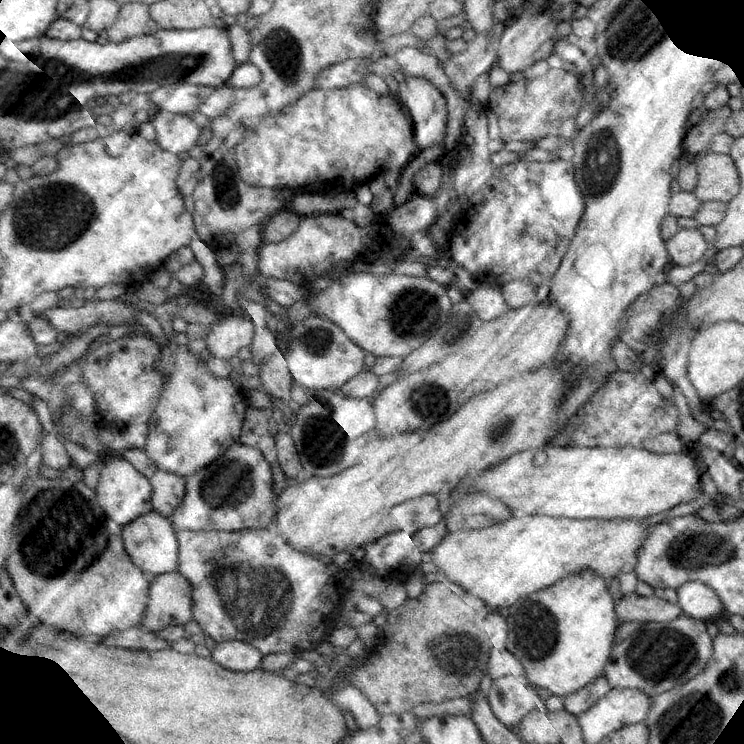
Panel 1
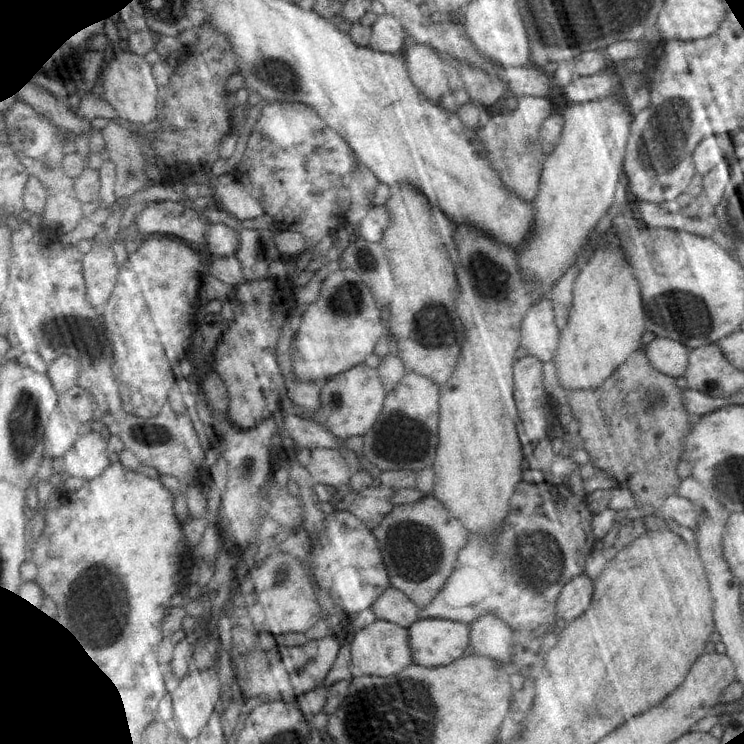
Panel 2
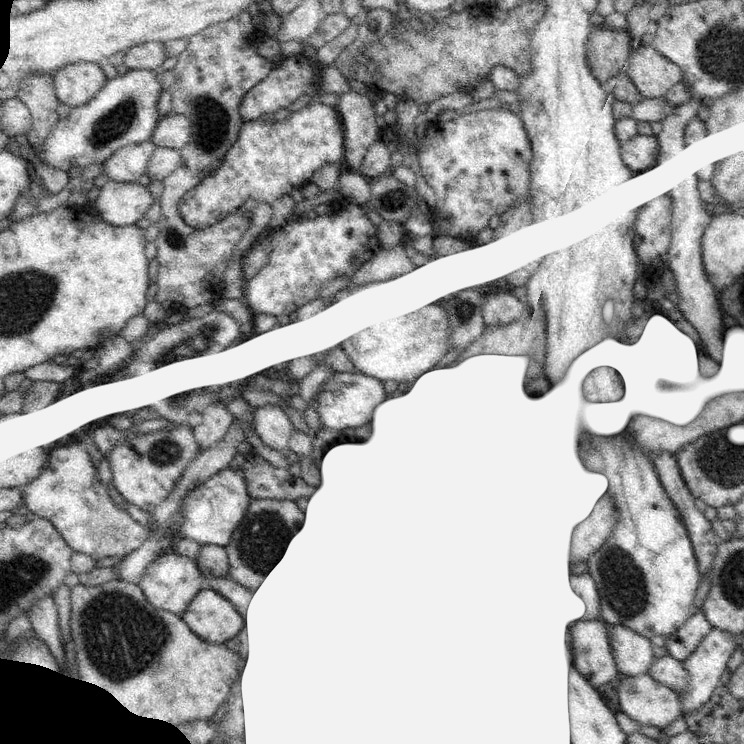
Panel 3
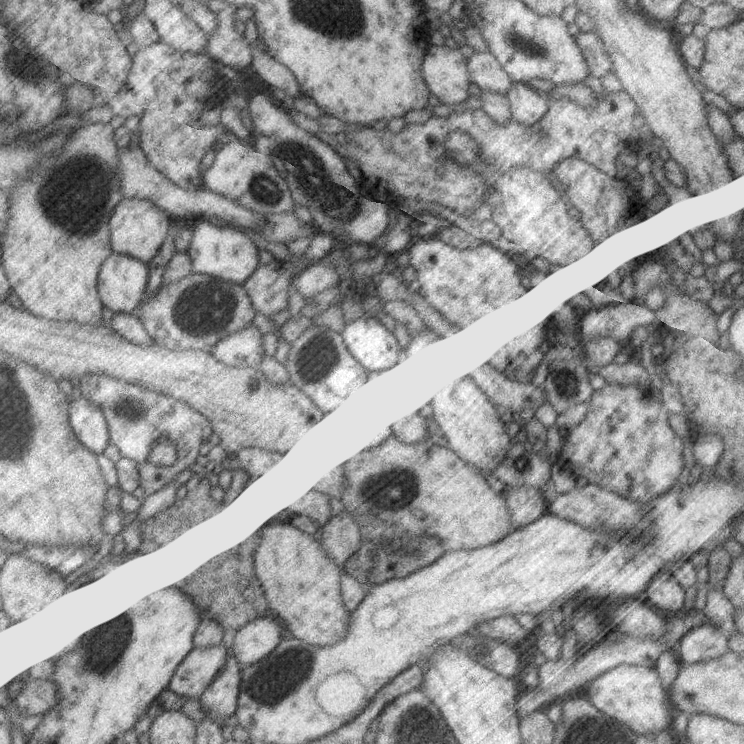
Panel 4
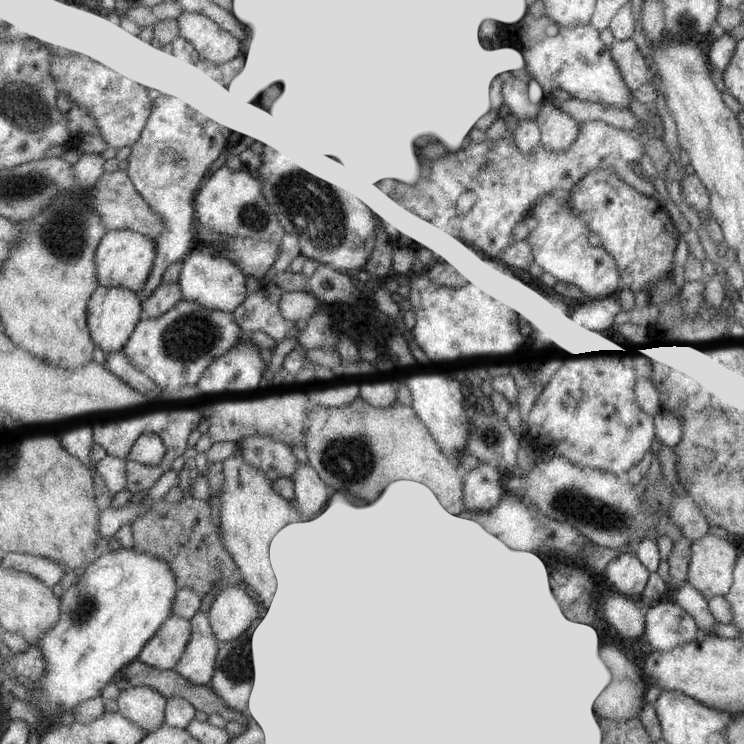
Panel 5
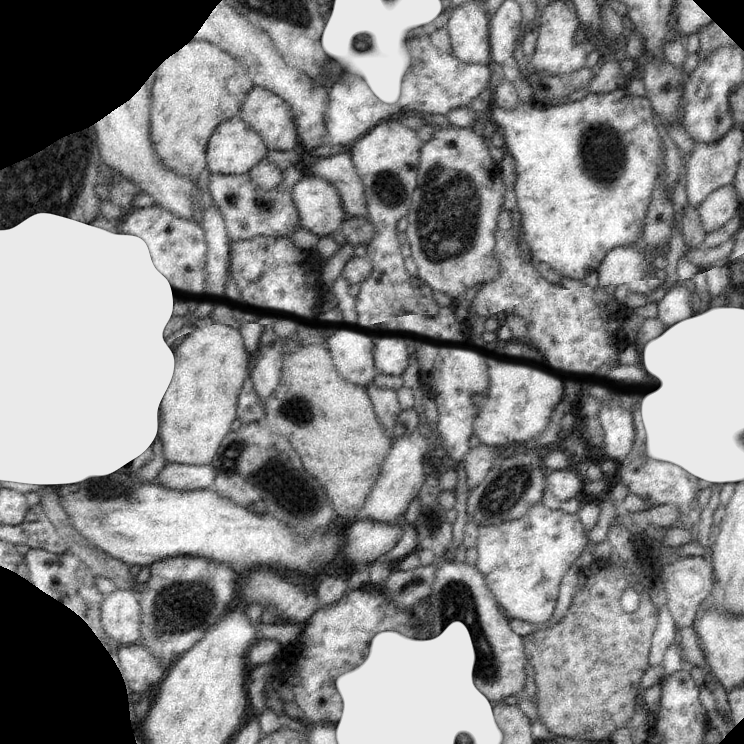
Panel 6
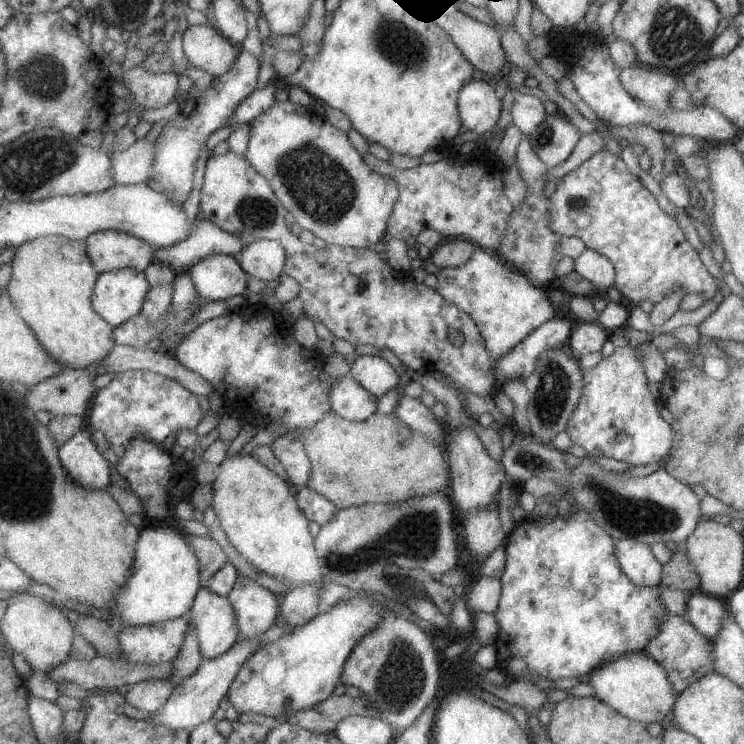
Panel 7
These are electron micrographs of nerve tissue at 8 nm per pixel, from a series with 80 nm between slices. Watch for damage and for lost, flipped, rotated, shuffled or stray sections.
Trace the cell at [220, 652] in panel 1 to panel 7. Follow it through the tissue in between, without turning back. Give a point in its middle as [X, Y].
[83, 456]

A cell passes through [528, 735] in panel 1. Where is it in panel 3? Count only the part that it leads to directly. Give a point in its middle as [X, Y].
[633, 650]

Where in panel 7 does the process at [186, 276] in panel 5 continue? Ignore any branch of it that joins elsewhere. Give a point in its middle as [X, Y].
[218, 278]

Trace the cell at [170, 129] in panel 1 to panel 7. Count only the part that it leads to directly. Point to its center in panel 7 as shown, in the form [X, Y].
[479, 108]

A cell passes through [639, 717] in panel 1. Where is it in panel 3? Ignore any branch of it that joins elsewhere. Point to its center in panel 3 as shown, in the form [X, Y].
[706, 665]

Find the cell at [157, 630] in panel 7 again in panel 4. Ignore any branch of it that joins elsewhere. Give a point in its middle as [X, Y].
[200, 670]

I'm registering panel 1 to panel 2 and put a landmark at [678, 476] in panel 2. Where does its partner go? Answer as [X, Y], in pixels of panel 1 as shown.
[398, 705]

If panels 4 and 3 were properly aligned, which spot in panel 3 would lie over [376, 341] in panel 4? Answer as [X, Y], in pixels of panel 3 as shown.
[354, 395]

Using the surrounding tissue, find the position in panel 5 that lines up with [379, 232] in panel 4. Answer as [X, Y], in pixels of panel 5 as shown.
[368, 258]

